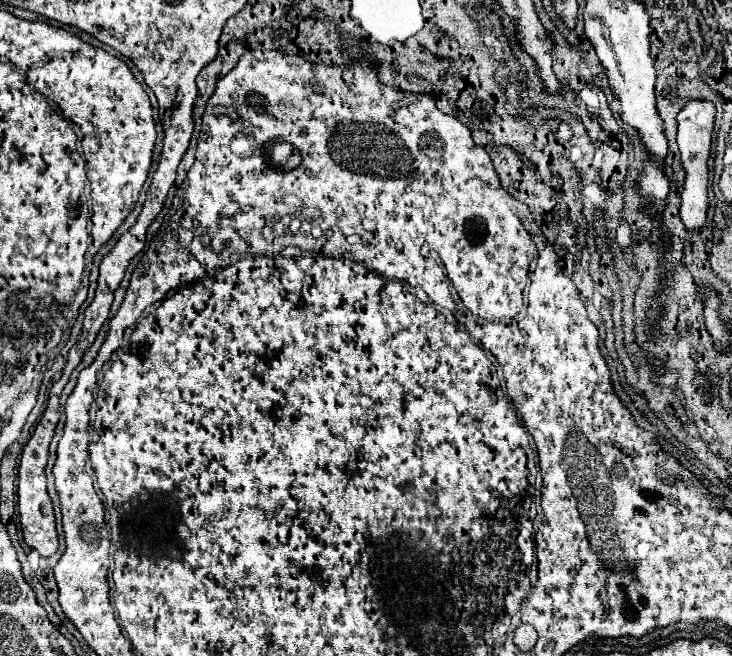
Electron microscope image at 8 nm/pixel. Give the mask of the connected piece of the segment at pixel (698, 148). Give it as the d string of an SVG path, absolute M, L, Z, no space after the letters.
M694 101L686 103L686 107L678 115L678 147L682 155L682 165L686 169L686 183L682 191L682 205L680 217L688 231L698 231L706 225L706 211L708 211L708 157L710 157L710 141L712 141L712 127L714 127L714 105L708 101Z

